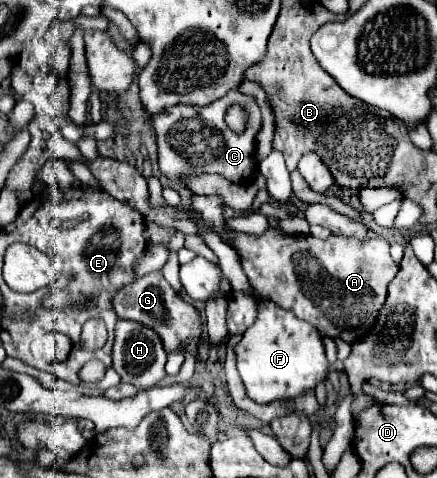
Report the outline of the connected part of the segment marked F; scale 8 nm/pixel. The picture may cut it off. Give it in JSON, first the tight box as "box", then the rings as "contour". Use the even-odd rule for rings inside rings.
{"box":[235,297,329,403],"contour":[[[263,297],[259,301],[257,319],[243,333],[243,339],[237,343],[235,353],[237,369],[247,395],[257,403],[297,397],[305,389],[313,389],[317,381],[327,377],[329,371],[319,331],[309,323],[299,321],[291,311],[275,305],[269,297]]]}

